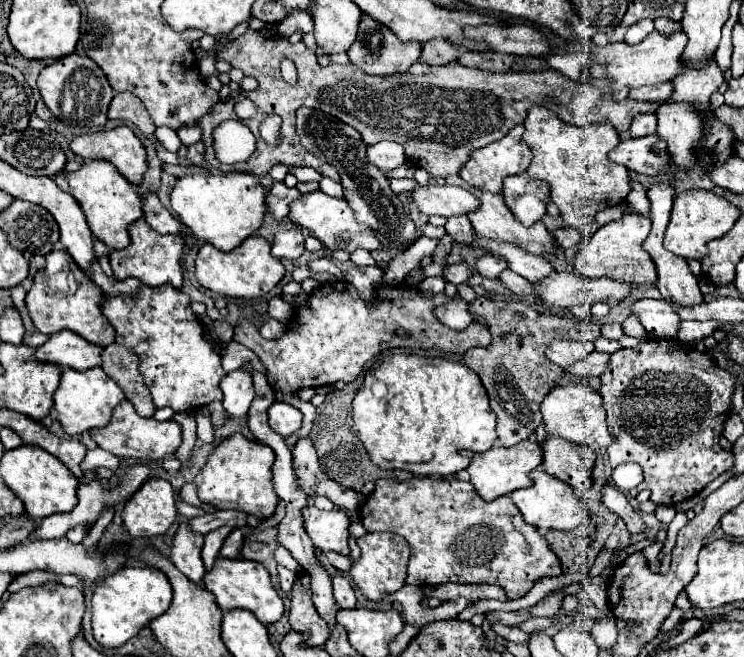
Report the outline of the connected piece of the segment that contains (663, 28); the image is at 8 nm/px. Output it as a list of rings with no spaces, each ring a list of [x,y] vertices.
[[[654,20],[654,24],[656,24],[656,30],[662,34],[662,36],[670,36],[670,34],[674,34],[676,30],[680,30],[680,22],[672,22],[672,20]]]

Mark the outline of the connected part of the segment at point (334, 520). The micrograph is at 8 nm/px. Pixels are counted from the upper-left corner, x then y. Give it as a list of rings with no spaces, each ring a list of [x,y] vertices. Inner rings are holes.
[[[306,506],[302,510],[304,528],[312,538],[314,546],[328,552],[334,550],[338,554],[348,556],[348,526],[350,520],[342,510],[318,510],[316,506]]]

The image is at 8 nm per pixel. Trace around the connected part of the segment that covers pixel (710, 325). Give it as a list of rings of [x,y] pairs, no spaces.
[[[710,320],[710,322],[680,322],[678,340],[694,344],[694,342],[710,336],[716,328],[718,328],[716,320]]]

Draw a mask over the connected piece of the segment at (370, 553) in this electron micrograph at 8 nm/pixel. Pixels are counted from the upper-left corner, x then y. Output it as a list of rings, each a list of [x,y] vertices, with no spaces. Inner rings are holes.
[[[372,532],[358,538],[358,546],[362,550],[362,556],[352,564],[350,576],[368,600],[378,602],[406,584],[406,564],[410,558],[410,546],[402,536],[396,536],[392,532]]]

